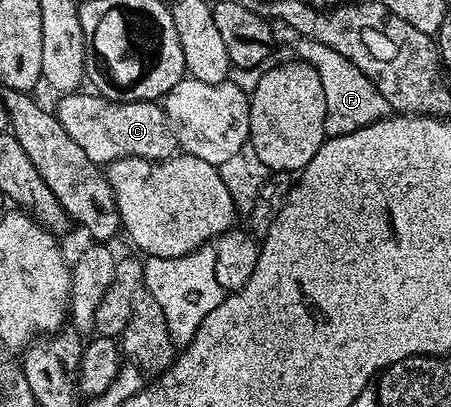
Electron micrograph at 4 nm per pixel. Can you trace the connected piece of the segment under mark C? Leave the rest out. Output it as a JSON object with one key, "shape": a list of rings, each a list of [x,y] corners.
{"shape":[[[76,90],[60,95],[59,105],[53,108],[55,117],[61,122],[65,134],[89,154],[94,164],[106,166],[126,156],[136,156],[142,160],[170,160],[176,155],[177,145],[167,115],[158,103],[142,100],[141,102],[117,102],[108,100],[94,91]]]}

